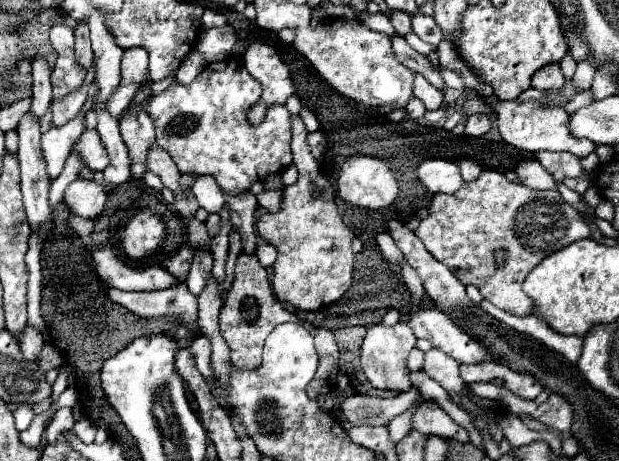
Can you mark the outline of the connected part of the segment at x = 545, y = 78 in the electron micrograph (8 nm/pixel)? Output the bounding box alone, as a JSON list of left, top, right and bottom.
[531,65,564,91]

